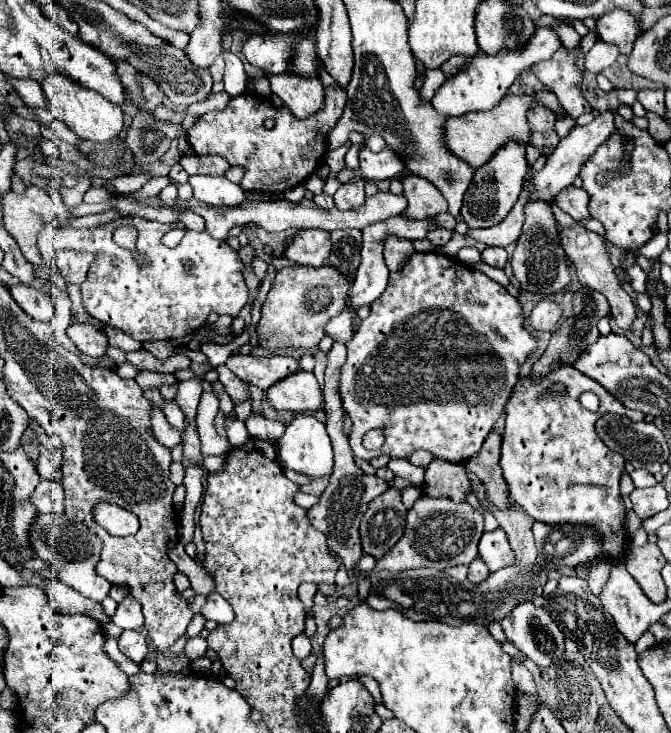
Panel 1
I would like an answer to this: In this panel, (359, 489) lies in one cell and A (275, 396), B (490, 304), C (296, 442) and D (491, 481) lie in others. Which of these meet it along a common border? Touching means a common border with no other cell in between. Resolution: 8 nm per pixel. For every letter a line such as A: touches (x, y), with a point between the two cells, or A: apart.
A: touches (324, 401)
B: touches (339, 379)
C: touches (331, 446)
D: apart

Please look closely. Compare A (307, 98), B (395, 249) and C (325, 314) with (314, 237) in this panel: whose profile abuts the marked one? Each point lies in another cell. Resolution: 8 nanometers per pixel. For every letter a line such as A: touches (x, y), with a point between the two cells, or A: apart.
A: apart
B: apart
C: touches (312, 266)

